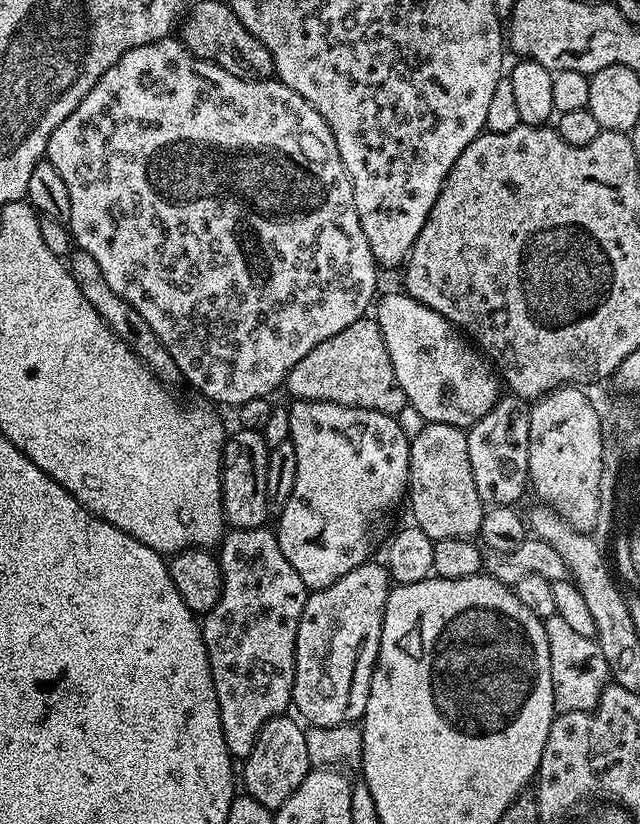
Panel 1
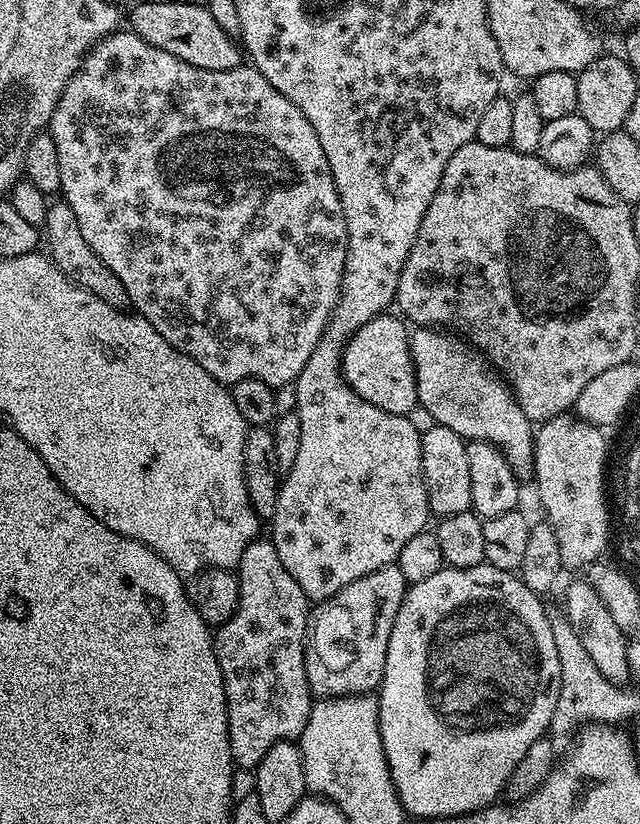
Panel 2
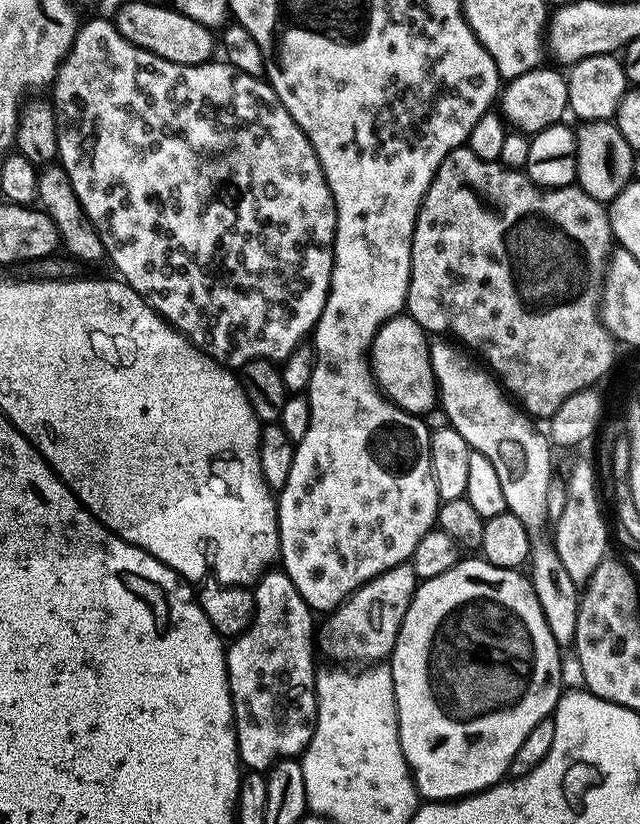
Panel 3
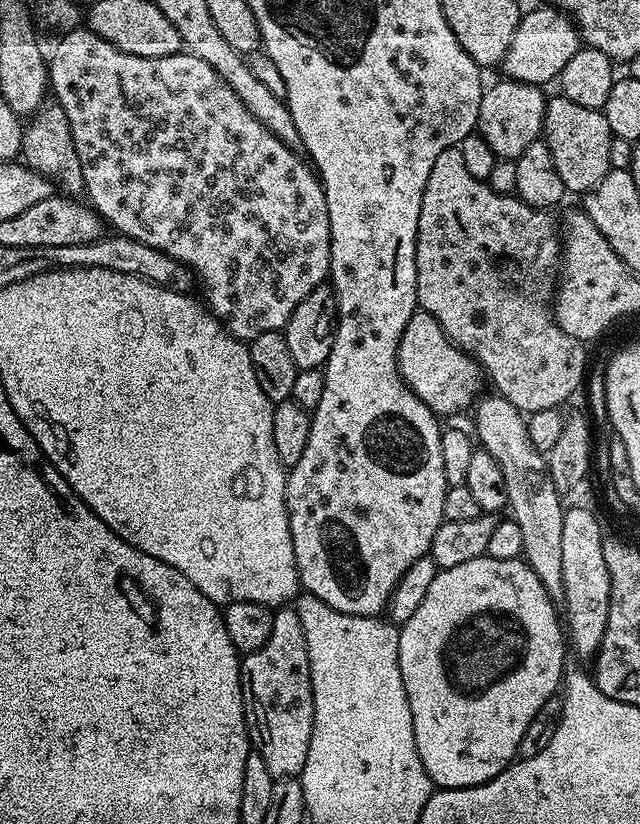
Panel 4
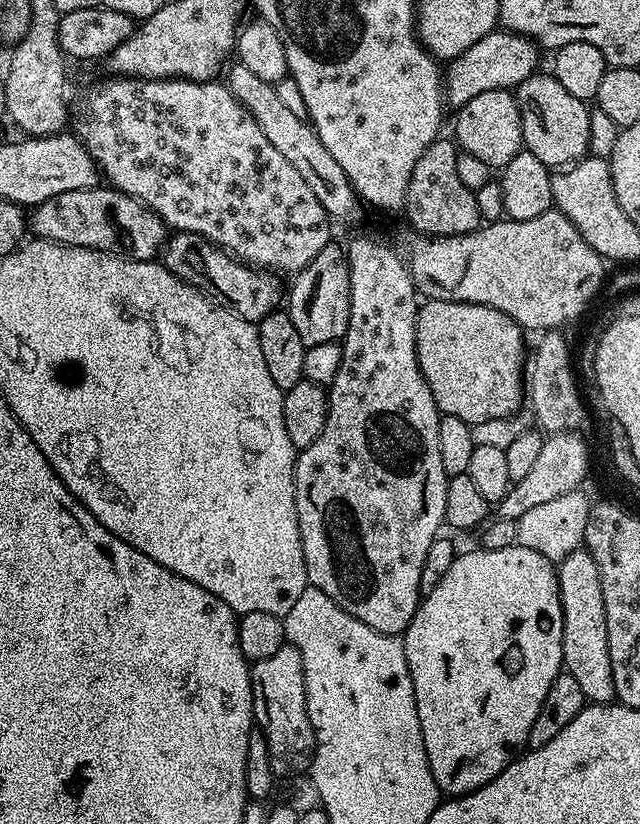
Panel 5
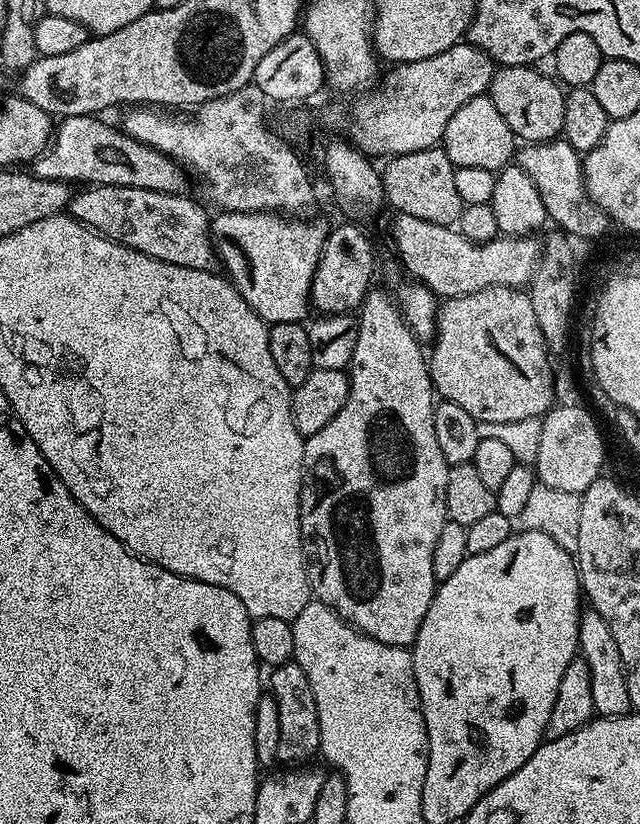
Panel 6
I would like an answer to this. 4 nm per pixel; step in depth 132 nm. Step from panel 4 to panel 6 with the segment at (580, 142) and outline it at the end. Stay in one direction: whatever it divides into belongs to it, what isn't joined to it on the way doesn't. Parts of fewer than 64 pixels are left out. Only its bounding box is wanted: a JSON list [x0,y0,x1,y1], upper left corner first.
[486,64,565,144]

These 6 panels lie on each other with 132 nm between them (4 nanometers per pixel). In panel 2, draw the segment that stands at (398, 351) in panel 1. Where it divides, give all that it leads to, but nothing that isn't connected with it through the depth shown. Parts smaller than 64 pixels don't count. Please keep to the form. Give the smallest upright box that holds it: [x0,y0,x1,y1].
[411,326,533,477]

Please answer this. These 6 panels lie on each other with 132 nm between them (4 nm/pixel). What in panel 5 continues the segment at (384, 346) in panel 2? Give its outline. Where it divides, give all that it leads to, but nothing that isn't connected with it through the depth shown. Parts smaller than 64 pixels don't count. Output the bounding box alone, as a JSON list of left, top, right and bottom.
[416,299,526,426]

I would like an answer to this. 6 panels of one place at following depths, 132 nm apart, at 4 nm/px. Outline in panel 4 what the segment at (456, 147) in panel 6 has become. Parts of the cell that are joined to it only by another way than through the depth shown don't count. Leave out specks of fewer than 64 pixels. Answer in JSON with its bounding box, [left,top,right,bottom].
[478,78,546,160]

